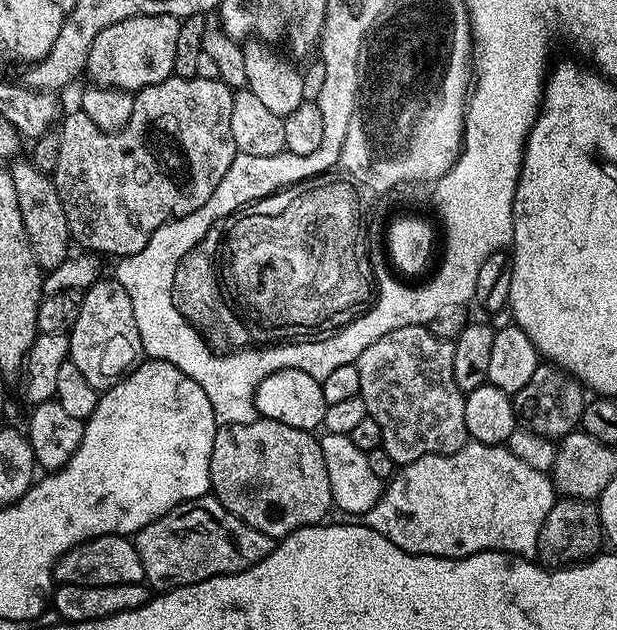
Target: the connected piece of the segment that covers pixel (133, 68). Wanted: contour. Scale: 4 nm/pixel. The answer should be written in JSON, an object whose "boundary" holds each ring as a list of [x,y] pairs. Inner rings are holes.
{"boundary":[[[130,16],[97,34],[89,50],[86,75],[92,76],[96,85],[104,88],[122,88],[132,94],[145,86],[169,79],[175,71],[173,58],[177,54],[177,30],[180,17],[177,16]]]}

